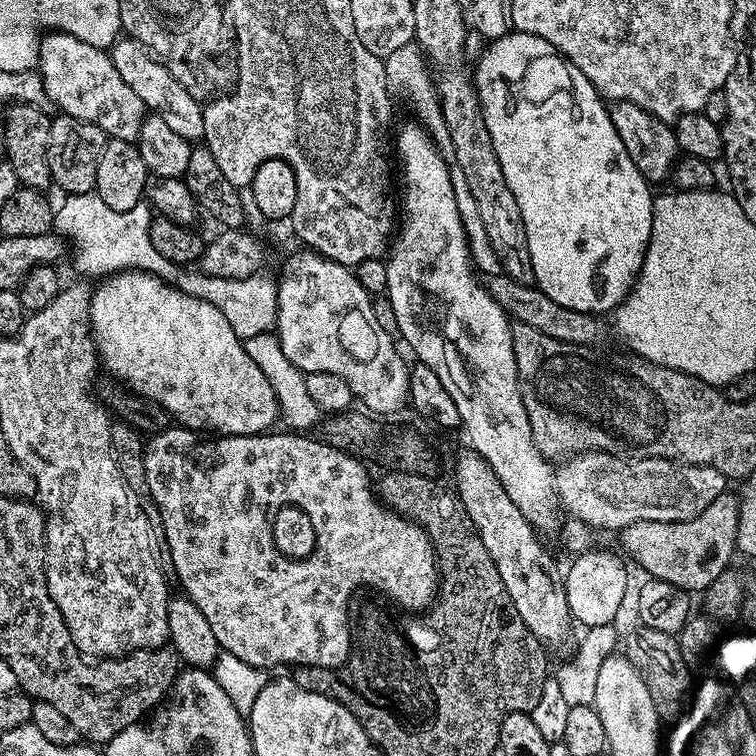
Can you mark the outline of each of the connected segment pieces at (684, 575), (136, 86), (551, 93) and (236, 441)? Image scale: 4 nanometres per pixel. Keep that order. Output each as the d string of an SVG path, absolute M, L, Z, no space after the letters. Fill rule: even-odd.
M726 490L718 494L718 498L714 498L700 516L682 522L634 522L619 529L620 544L628 551L627 559L648 572L644 574L651 579L682 586L690 594L703 594L718 574L725 572L733 563L732 555L737 555L739 509L739 495Z
M120 38L111 46L110 55L114 70L122 74L122 82L126 82L126 86L130 86L130 90L134 90L138 98L142 98L149 113L160 116L177 134L182 134L182 138L190 142L204 140L204 109L201 101L193 98L190 90L186 90L186 86L182 86L182 82L178 82L178 78L174 78L170 70L166 70L164 63L142 46L142 42Z
M509 30L504 36L491 41L488 49L480 56L480 61L474 64L474 83L480 105L484 107L486 130L490 130L490 138L494 142L494 150L498 154L498 162L502 166L502 174L506 178L506 186L510 186L510 194L514 194L514 202L518 202L518 210L522 214L522 222L526 226L530 258L534 266L535 287L546 294L546 298L554 298L558 306L567 306L569 310L590 312L593 314L611 313L622 304L628 296L628 291L636 283L636 276L642 270L642 262L646 258L646 250L650 242L652 229L653 189L644 175L634 166L626 146L622 146L622 138L618 138L618 130L614 130L614 122L609 105L596 87L560 53L546 38L538 38L534 34Z
M169 426L157 432L143 445L146 479L149 482L148 496L155 504L158 512L158 524L164 527L164 540L168 543L168 552L172 555L172 564L176 567L176 576L180 579L183 595L187 596L202 610L202 615L210 622L214 635L221 649L249 663L250 666L273 670L279 664L287 666L322 666L336 668L345 664L348 653L352 651L352 629L348 626L348 601L354 593L365 584L365 589L375 590L392 601L393 605L412 614L420 614L431 609L440 583L440 573L436 562L436 551L423 528L413 520L395 512L383 503L374 491L374 480L368 477L364 469L365 461L357 458L352 452L343 448L335 448L319 438L308 434L293 434L288 430L273 431L271 434L259 436L220 436L205 438L201 433L183 426ZM284 510L302 512L312 526L312 548L302 556L292 556L284 552L276 542L276 520Z

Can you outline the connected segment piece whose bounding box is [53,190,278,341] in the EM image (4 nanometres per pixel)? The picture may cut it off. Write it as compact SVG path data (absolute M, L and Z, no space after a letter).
M96 191L87 192L86 194L65 195L63 202L53 211L53 229L57 235L71 241L76 246L78 252L74 260L75 270L84 275L96 275L96 278L105 275L111 275L114 272L121 271L144 271L160 276L170 284L175 284L178 290L190 294L194 298L202 298L202 302L210 302L211 305L218 307L226 317L226 322L233 327L234 334L238 335L241 340L249 340L257 334L272 332L276 326L277 320L277 298L276 290L278 287L275 279L257 274L250 278L214 278L201 272L196 266L181 266L162 257L153 245L150 239L151 222L154 217L153 209L145 202L141 201L128 211L114 211Z

